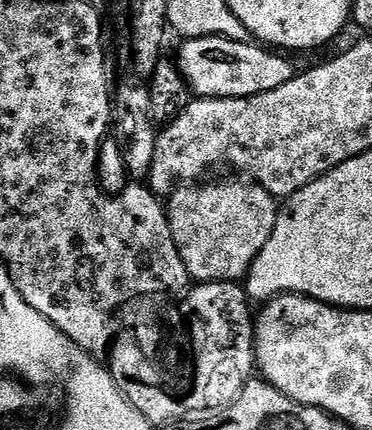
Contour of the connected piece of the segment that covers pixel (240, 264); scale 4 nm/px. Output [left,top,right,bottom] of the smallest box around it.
[167,180,277,281]

